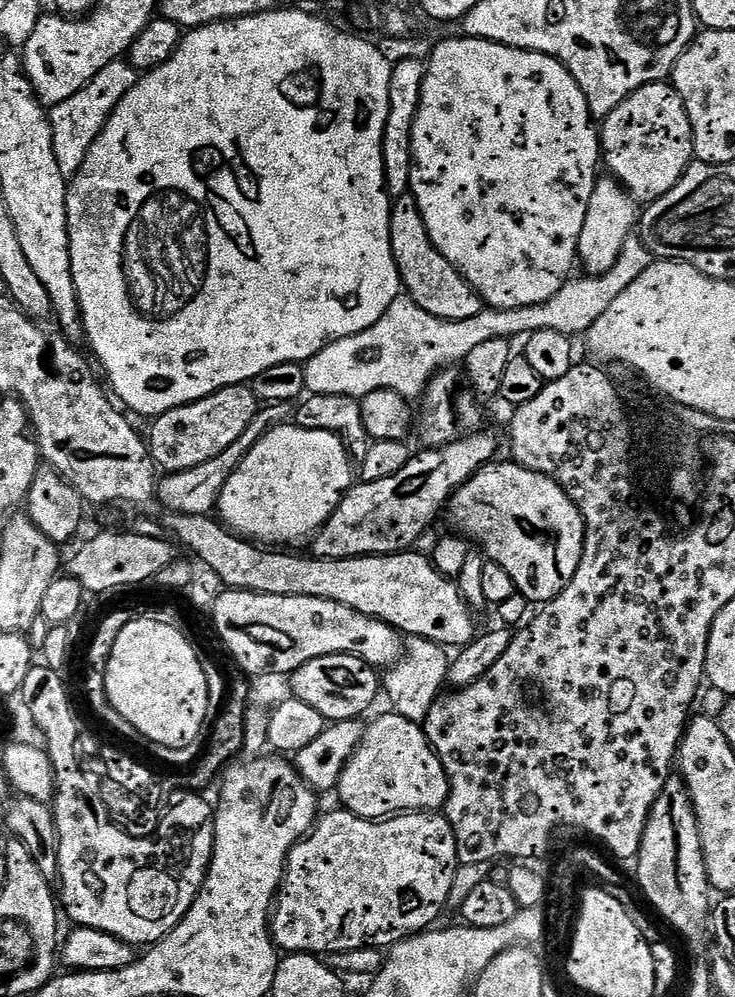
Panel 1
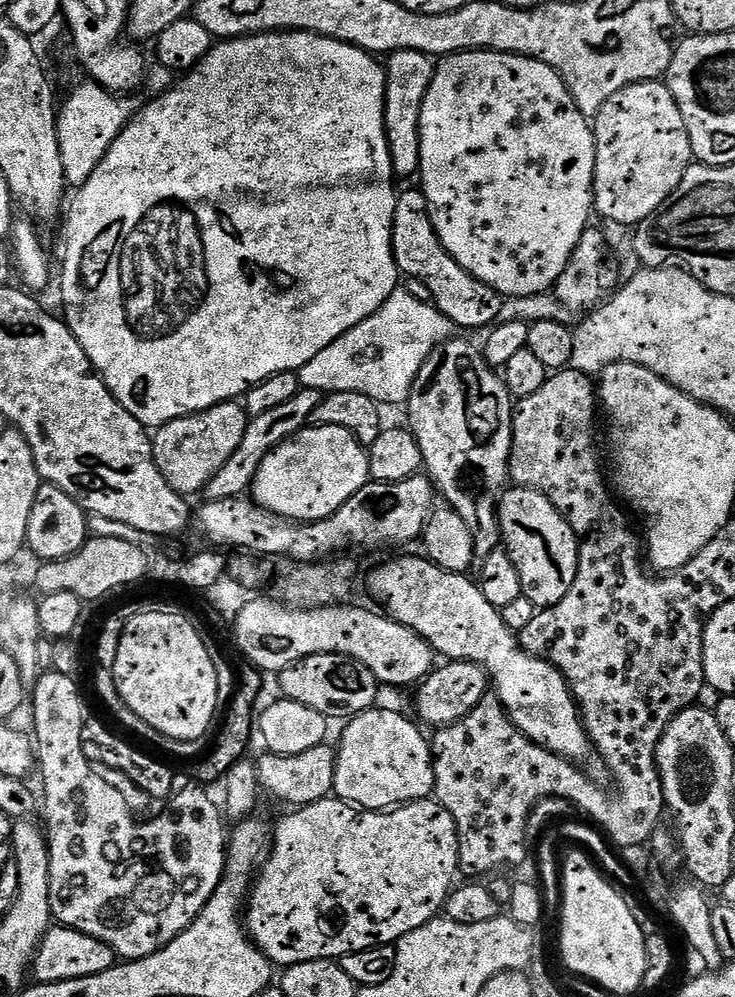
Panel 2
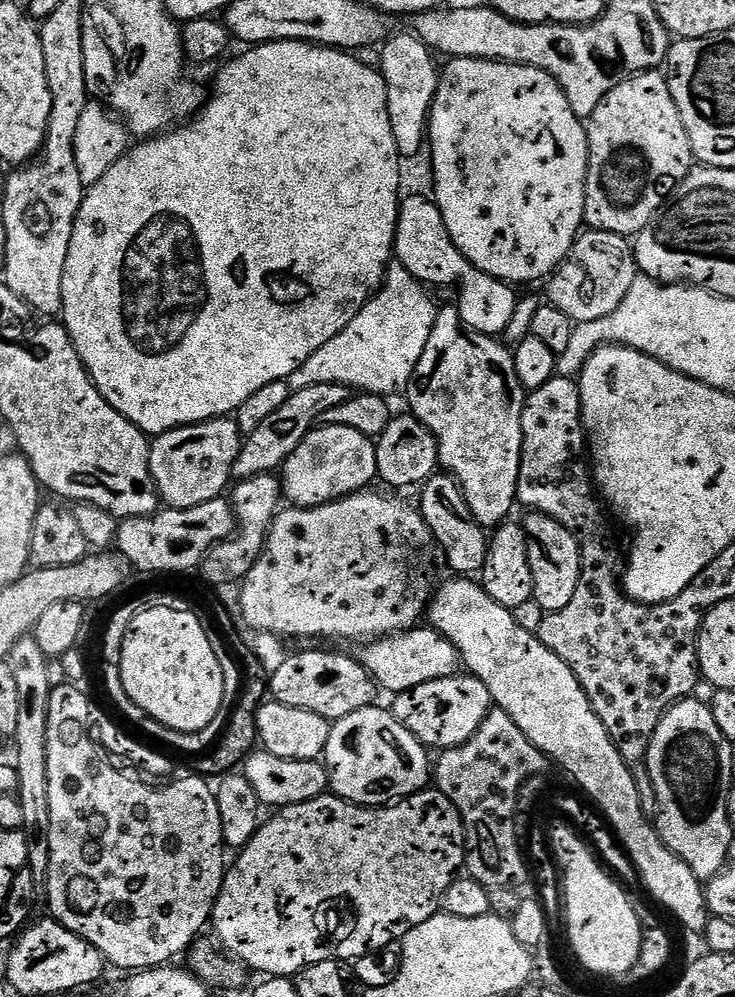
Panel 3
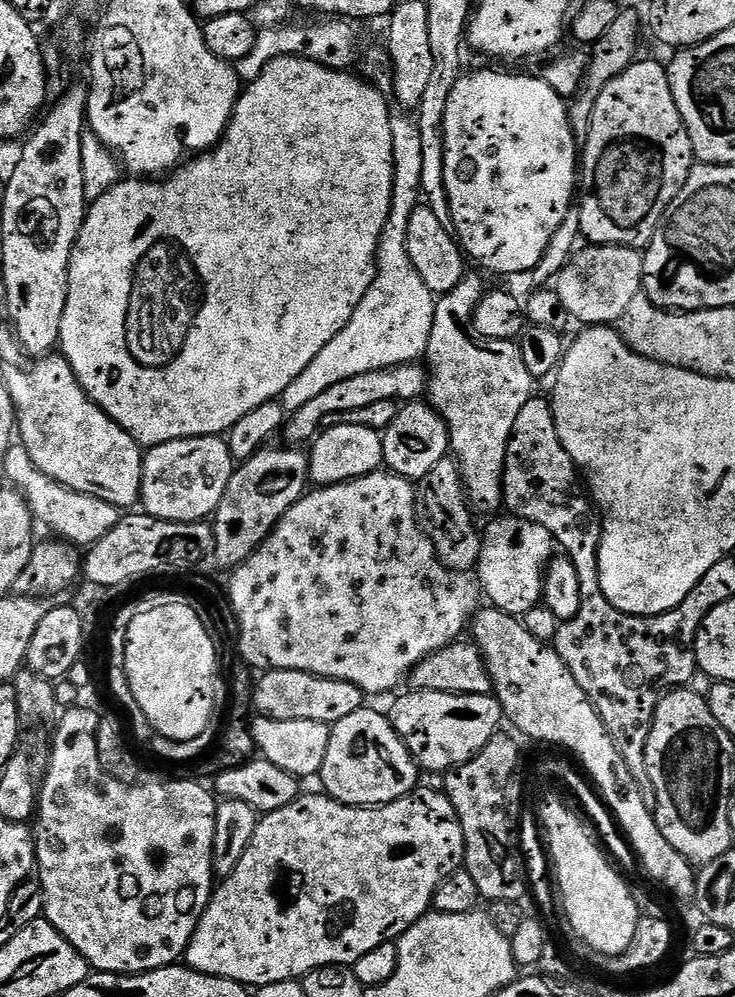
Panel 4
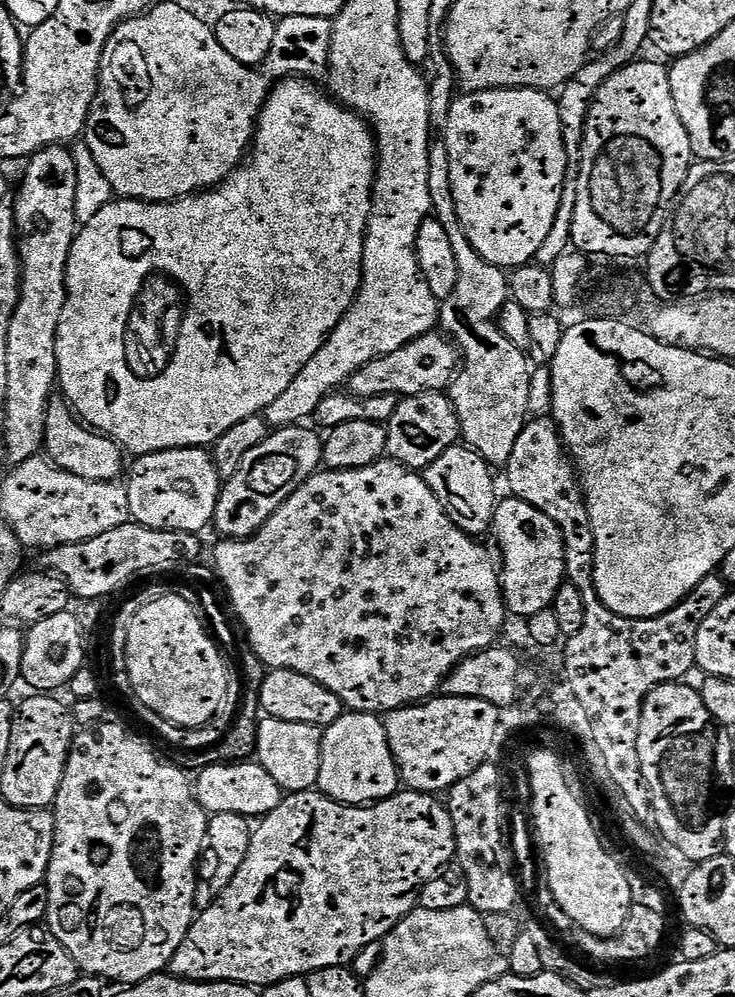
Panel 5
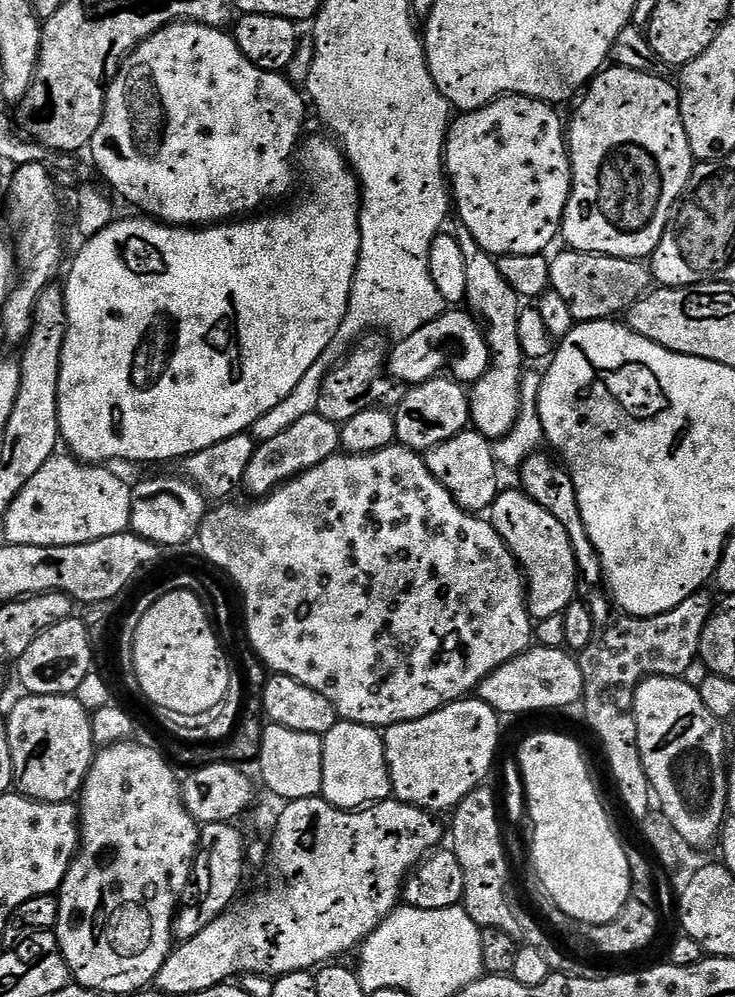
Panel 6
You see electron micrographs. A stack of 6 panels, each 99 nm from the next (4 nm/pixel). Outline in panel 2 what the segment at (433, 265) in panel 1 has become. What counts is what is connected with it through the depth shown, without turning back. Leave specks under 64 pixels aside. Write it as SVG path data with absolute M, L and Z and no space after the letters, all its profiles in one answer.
M401 191L396 198L394 222L392 223L392 252L396 255L396 267L405 277L424 284L431 303L446 318L452 320L457 329L484 328L496 324L505 297L494 291L486 282L474 278L442 246L432 225L432 215L428 212L428 199L423 191Z

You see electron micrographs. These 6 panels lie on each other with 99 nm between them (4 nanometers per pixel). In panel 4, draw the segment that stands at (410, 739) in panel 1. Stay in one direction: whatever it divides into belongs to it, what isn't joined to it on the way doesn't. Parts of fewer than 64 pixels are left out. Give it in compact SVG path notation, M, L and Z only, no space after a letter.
M365 706L359 708L354 714L350 714L350 718L342 718L342 722L331 725L332 733L330 734L330 746L326 746L326 762L320 767L318 780L324 783L323 791L331 796L333 800L340 800L343 804L354 804L357 806L379 806L381 804L389 804L398 798L402 798L407 792L413 791L417 787L416 779L422 776L421 769L416 763L416 759L410 754L410 750L404 745L404 740L396 733L391 719L387 715L384 716L380 712L371 712L371 707Z

